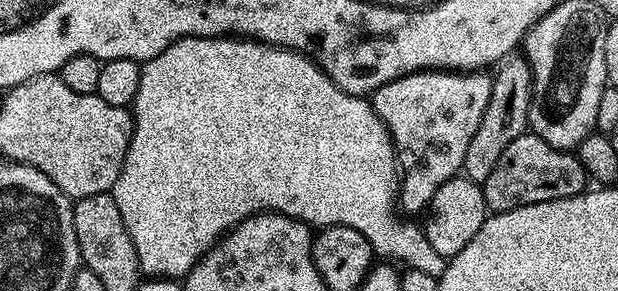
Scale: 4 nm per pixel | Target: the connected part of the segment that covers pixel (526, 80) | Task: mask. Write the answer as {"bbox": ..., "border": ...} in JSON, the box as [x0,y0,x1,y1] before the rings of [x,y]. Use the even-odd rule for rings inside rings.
{"bbox":[461,55,533,185],"border":[[[510,55],[492,73],[492,77],[491,102],[487,102],[487,110],[483,110],[479,130],[475,130],[471,142],[467,145],[467,154],[463,154],[463,166],[461,167],[465,179],[473,180],[479,185],[484,184],[491,170],[495,170],[495,162],[499,162],[503,150],[507,150],[507,146],[511,146],[511,142],[528,129],[529,103],[533,93],[533,70],[524,55]]]}

